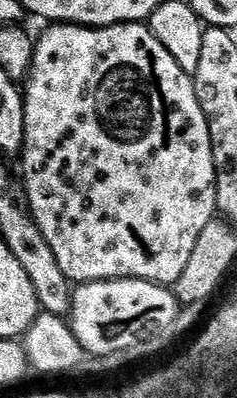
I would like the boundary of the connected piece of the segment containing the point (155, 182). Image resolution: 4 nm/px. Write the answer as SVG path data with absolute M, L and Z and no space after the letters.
M53 23L48 26L49 30L40 38L36 38L33 46L33 62L29 68L29 75L23 82L23 96L25 98L25 145L20 151L21 165L25 168L25 190L23 196L28 204L29 212L32 213L35 223L39 227L39 231L43 235L43 239L47 239L47 247L51 247L51 252L55 255L55 259L59 259L59 268L63 271L63 275L67 275L70 283L77 285L86 285L92 281L122 281L123 279L136 279L136 281L150 281L156 285L173 287L183 271L190 262L191 255L194 254L195 243L199 240L199 235L209 223L218 216L217 199L219 190L217 187L217 156L213 154L213 140L211 139L211 131L209 130L209 121L205 118L203 107L199 103L199 99L195 95L195 81L190 74L183 71L183 67L179 67L179 63L175 63L175 59L171 59L171 51L167 51L167 47L163 47L163 43L159 43L159 39L155 39L155 35L151 35L148 24L130 23L128 25L105 25L101 29L95 29L87 25L67 25L64 23Z

